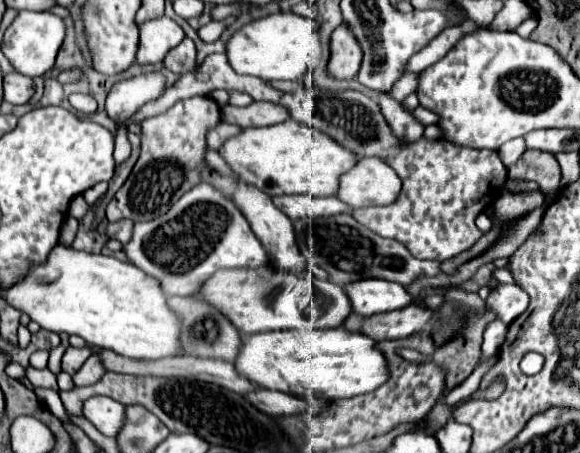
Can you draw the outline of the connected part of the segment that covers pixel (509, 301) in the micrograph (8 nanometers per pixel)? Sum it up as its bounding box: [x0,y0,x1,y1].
[485,285,527,325]

